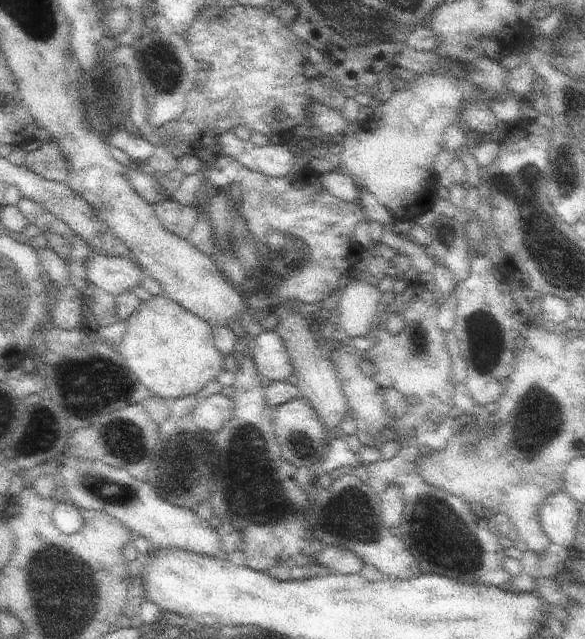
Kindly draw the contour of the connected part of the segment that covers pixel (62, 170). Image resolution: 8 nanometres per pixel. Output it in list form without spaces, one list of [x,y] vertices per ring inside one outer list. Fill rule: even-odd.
[[[45,139],[39,151],[25,155],[25,169],[57,183],[63,183],[69,177],[69,163],[53,139]]]

